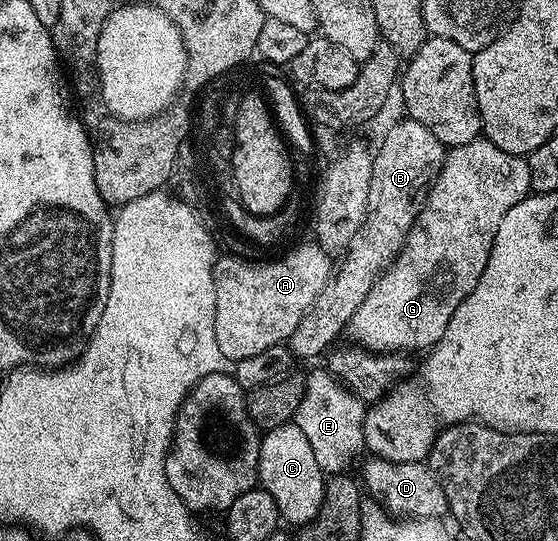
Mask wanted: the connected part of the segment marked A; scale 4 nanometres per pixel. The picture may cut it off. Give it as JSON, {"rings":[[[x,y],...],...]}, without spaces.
{"rings":[[[316,243],[297,245],[278,261],[244,261],[218,256],[213,263],[215,343],[227,359],[239,362],[267,347],[288,342],[331,276],[330,254]]]}

